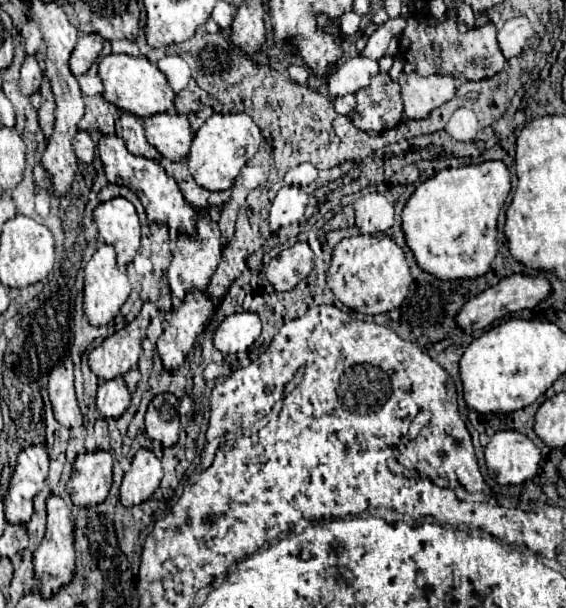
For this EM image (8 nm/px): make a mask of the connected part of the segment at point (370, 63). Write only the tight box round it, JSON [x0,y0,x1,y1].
[329,55,379,95]

